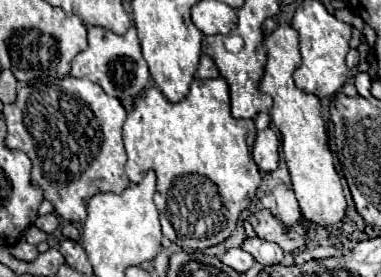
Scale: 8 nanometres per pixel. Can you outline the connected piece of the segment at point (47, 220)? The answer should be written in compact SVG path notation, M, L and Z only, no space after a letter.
M55 214L39 216L39 218L37 218L37 222L35 222L35 226L37 226L37 228L41 228L41 230L45 230L45 232L49 234L49 232L53 232L55 228L59 228L59 218L57 218Z

